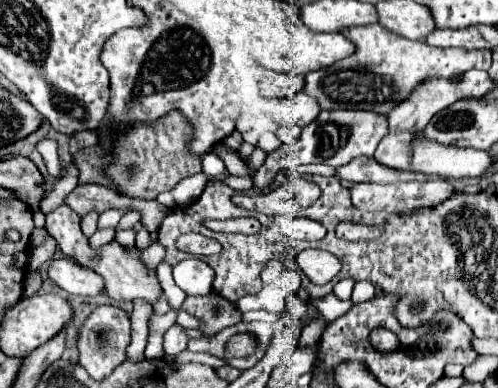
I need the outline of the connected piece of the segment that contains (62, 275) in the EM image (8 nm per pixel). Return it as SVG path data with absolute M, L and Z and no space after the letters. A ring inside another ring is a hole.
M50 259L48 277L60 289L72 295L98 295L104 291L100 275L88 267L74 263L72 259Z

